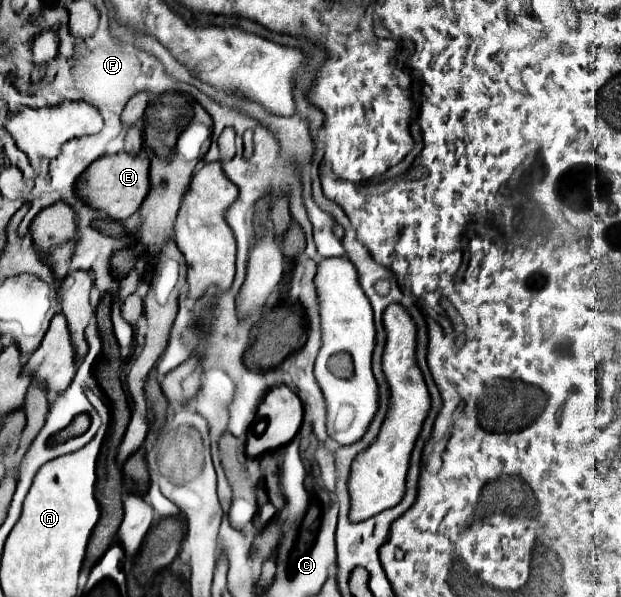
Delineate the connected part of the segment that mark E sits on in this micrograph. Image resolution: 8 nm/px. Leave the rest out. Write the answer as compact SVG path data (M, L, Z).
M125 151L101 157L85 171L77 185L77 191L97 211L105 211L111 219L123 221L141 207L145 195L149 193L149 157L145 153L131 155Z

